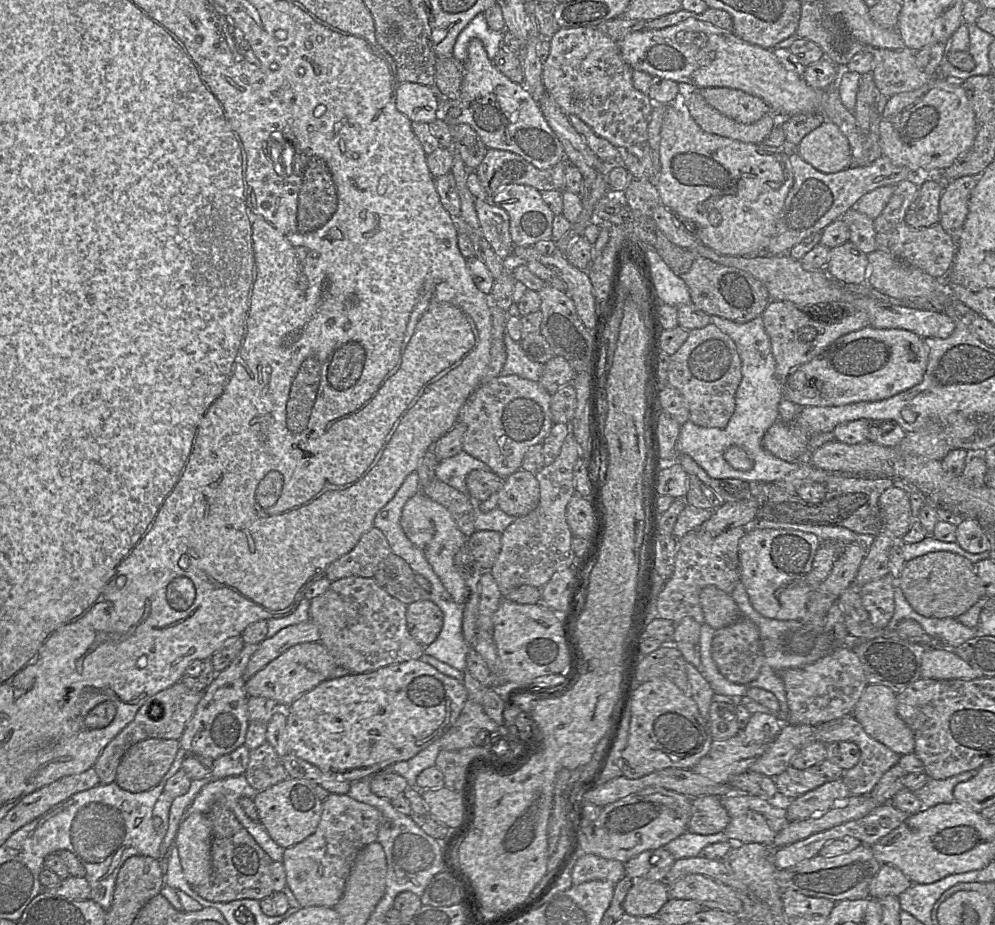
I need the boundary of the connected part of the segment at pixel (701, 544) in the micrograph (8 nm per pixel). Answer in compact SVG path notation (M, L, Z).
M744 526L729 529L718 536L696 528L678 539L673 574L657 596L657 617L669 620L675 625L685 617L691 617L699 624L704 624L699 600L700 591L705 586L712 585L727 594L732 593L740 580L738 545L745 533Z

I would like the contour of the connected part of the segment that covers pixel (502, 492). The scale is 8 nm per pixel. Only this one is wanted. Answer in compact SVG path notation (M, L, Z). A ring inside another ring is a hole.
M522 469L503 480L497 493L497 507L514 518L528 515L539 503L538 481L535 475Z

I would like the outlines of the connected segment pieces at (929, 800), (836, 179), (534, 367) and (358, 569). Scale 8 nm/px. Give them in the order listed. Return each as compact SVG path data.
M963 772L943 780L929 780L921 788L914 791L916 797L921 801L921 810L926 810L941 803L953 802L955 786L972 779L975 772Z
M798 152L789 155L794 182L779 215L776 230L766 249L766 254L777 256L788 253L804 238L823 231L829 224L842 217L865 194L886 185L896 185L909 180L918 186L926 179L937 179L938 174L915 174L905 166L897 166L881 156L867 166L852 165L836 173L823 173L804 161Z
M507 333L504 335L504 343L507 358L499 376L517 375L538 382L544 370L544 364L531 361L520 343L514 341Z
M372 527L348 553L332 562L325 571L331 582L349 576L372 578L378 565L392 553L383 532Z

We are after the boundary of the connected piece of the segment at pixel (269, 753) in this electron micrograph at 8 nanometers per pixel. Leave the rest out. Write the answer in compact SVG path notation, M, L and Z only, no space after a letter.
M266 742L258 748L250 750L244 776L248 784L257 792L288 778L281 758Z

